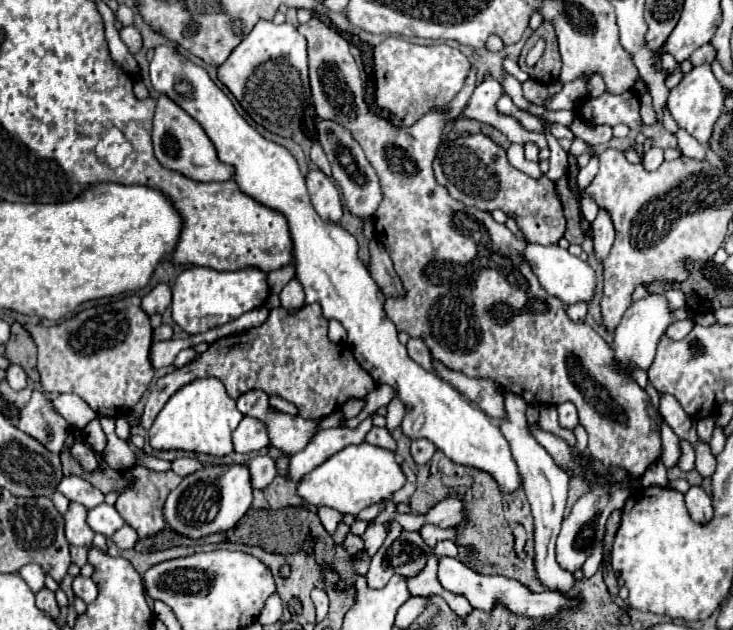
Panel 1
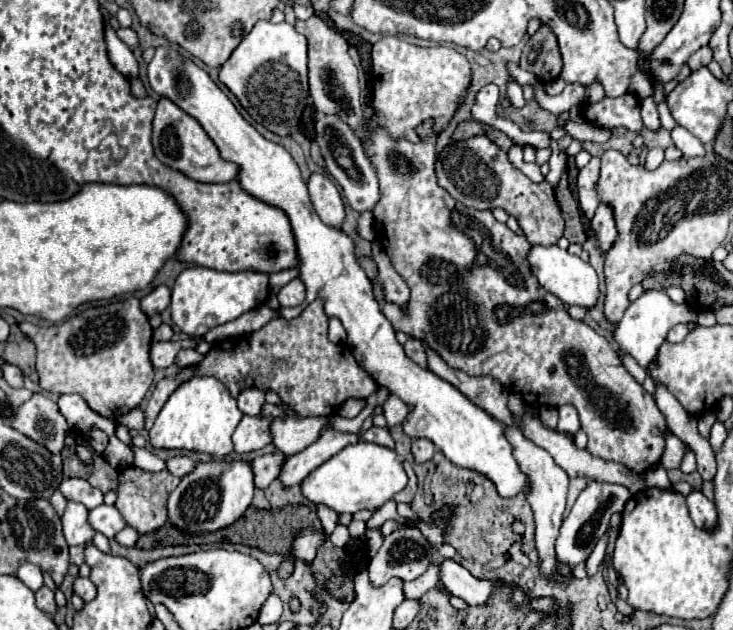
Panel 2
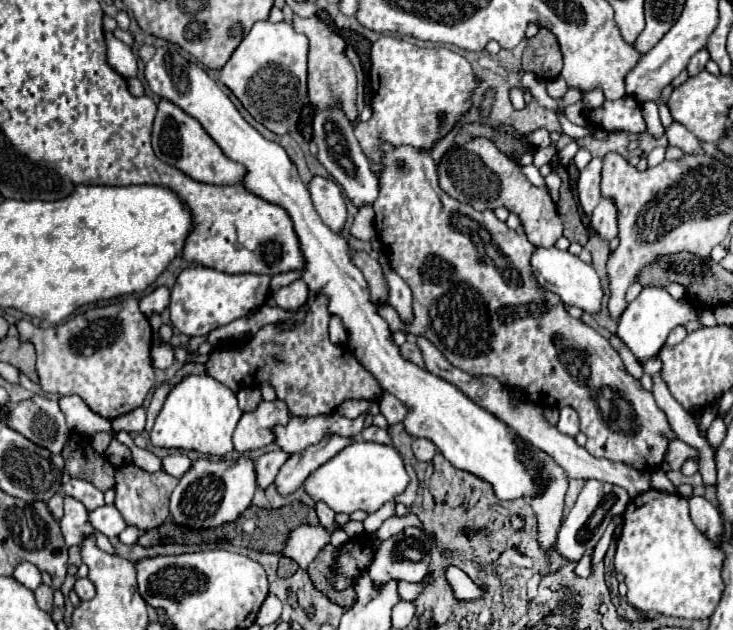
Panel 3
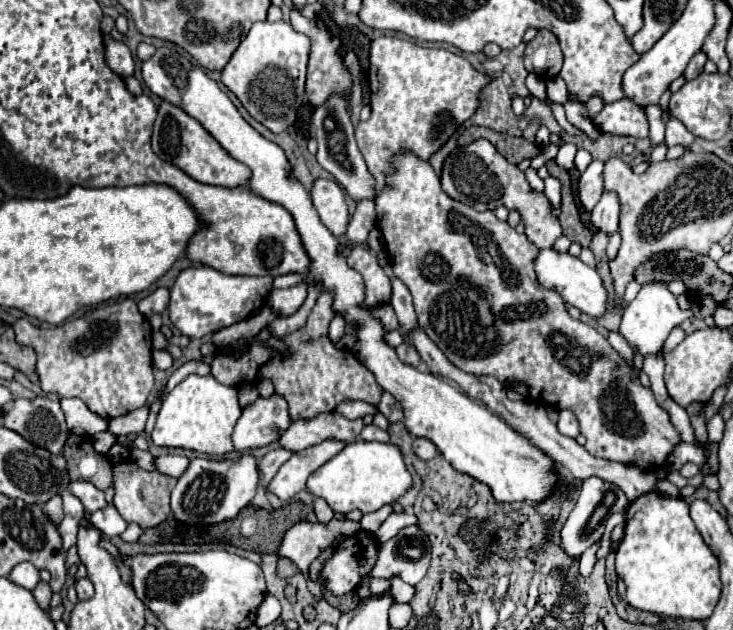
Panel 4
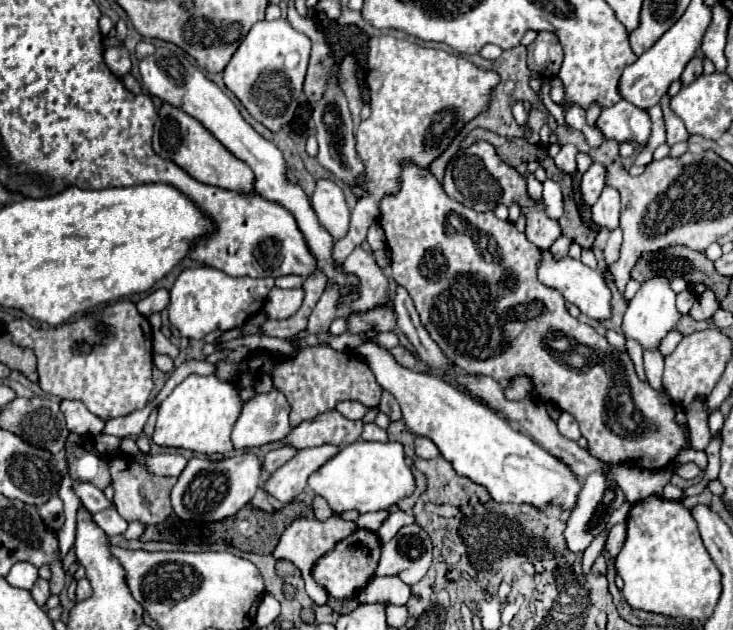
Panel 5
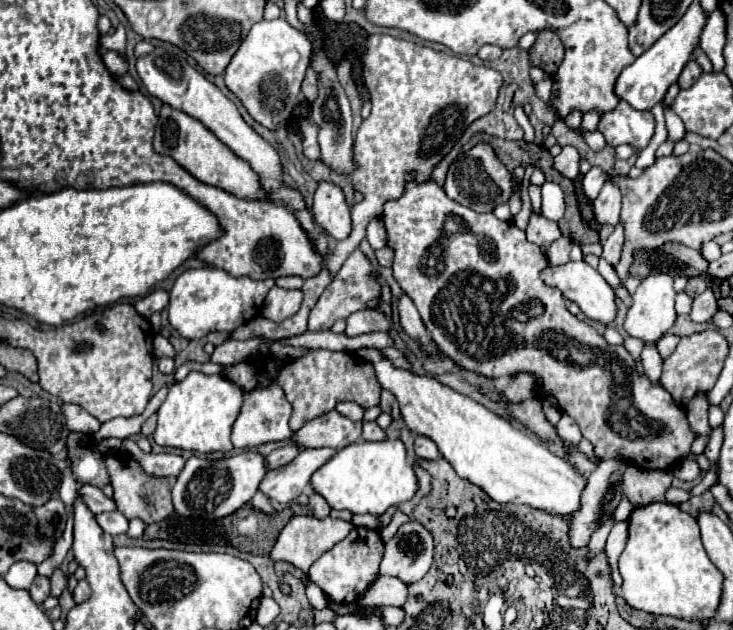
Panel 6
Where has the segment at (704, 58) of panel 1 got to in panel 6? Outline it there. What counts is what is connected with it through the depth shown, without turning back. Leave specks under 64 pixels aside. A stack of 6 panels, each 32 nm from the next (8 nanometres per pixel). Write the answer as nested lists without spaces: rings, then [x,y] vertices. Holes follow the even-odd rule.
[[[690,60],[686,66],[684,66],[684,70],[682,70],[682,74],[680,74],[680,78],[678,78],[678,88],[680,90],[684,90],[684,88],[690,88],[696,80],[698,80],[698,76],[702,74],[702,68],[694,62],[694,60]]]

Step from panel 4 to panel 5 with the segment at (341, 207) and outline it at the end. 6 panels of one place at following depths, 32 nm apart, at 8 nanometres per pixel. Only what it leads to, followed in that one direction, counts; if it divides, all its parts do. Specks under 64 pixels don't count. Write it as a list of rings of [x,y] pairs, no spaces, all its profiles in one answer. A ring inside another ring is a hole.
[[[318,180],[316,190],[312,194],[312,208],[318,216],[318,222],[336,238],[344,238],[348,234],[350,210],[344,200],[344,192],[332,180]]]

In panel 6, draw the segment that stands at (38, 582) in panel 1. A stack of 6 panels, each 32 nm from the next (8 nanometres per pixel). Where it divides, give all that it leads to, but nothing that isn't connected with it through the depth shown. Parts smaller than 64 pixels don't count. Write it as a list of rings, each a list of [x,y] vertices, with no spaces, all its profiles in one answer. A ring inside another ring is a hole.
[[[20,560],[20,562],[12,564],[12,568],[4,576],[8,586],[22,588],[22,590],[28,590],[34,578],[36,578],[36,564],[28,562],[28,560]]]

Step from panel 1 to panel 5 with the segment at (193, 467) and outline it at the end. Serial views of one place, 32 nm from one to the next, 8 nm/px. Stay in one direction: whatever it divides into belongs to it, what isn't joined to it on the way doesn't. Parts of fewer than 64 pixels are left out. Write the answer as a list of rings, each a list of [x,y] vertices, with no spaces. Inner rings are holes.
[[[146,454],[144,468],[156,476],[180,476],[186,458],[180,454]]]

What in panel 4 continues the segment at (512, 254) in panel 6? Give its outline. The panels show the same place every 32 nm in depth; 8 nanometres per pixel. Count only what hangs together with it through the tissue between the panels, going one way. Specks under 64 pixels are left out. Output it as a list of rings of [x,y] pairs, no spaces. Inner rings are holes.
[[[398,154],[394,158],[394,166],[396,166],[396,174],[392,174],[388,178],[388,188],[378,196],[376,200],[376,212],[378,212],[378,228],[382,230],[384,234],[384,246],[386,246],[386,256],[388,256],[388,262],[392,266],[392,274],[396,278],[400,278],[412,298],[414,298],[414,308],[416,308],[416,314],[418,314],[418,324],[422,330],[426,330],[426,334],[436,342],[436,346],[448,356],[448,360],[468,372],[468,374],[488,374],[488,376],[494,376],[496,380],[500,382],[508,382],[508,384],[514,384],[514,382],[524,382],[530,390],[530,398],[534,400],[540,400],[544,404],[550,404],[550,406],[556,406],[560,410],[570,410],[576,414],[578,422],[580,422],[580,432],[586,436],[586,450],[596,456],[596,458],[604,458],[604,460],[610,460],[610,462],[622,462],[622,464],[632,464],[632,466],[638,466],[638,468],[644,468],[644,470],[658,470],[666,464],[668,456],[672,454],[672,450],[682,442],[678,430],[672,426],[670,422],[670,414],[656,402],[656,396],[650,388],[642,386],[638,382],[638,376],[632,372],[632,366],[620,356],[616,354],[616,350],[608,344],[608,340],[604,336],[600,336],[592,326],[580,322],[580,320],[574,320],[568,310],[564,308],[564,300],[562,296],[556,292],[556,290],[548,290],[544,288],[538,280],[536,280],[536,272],[534,272],[534,260],[536,260],[536,252],[538,248],[528,242],[526,234],[518,234],[508,222],[502,222],[494,216],[494,212],[486,210],[486,212],[476,212],[472,206],[466,206],[458,200],[452,200],[442,188],[440,188],[440,178],[434,174],[430,162],[424,162],[424,160],[418,160],[414,154]]]

